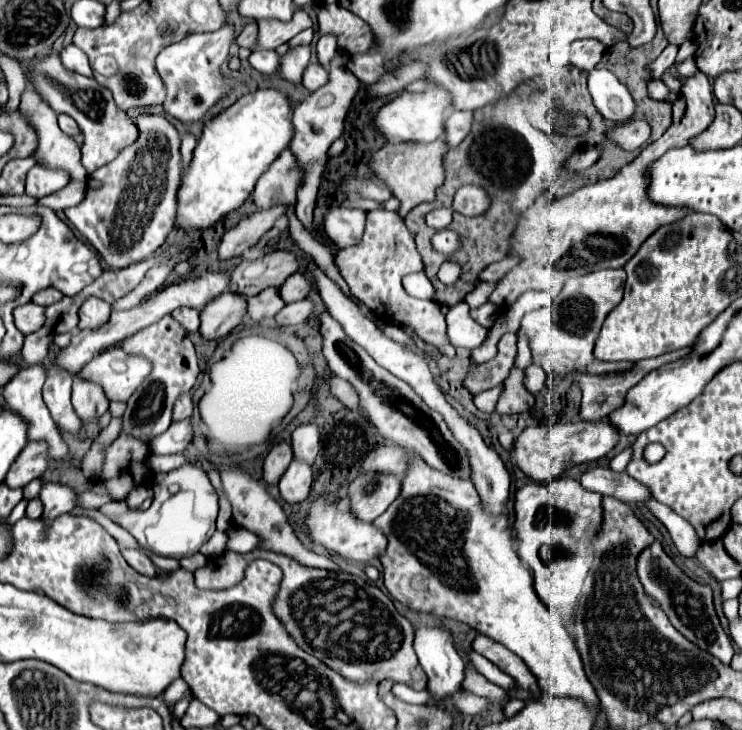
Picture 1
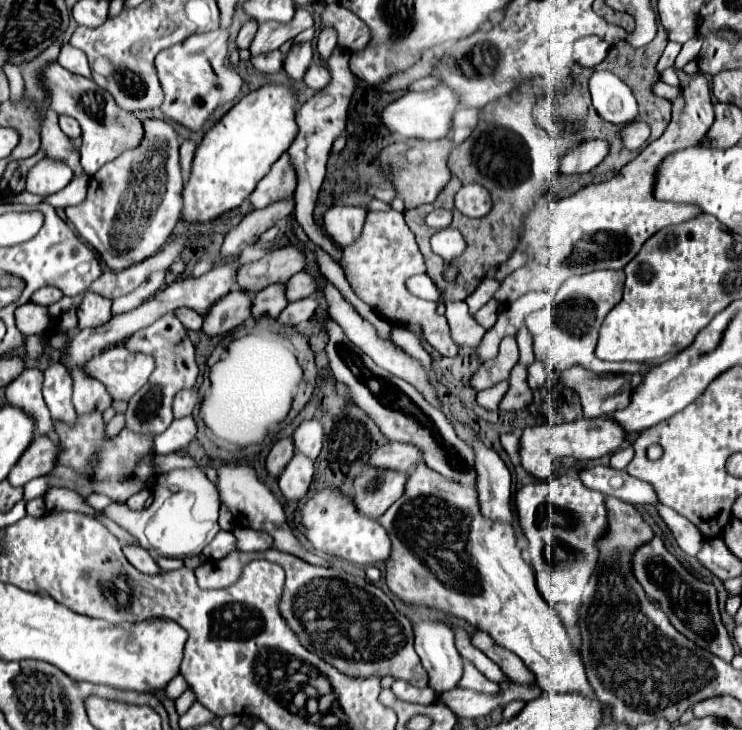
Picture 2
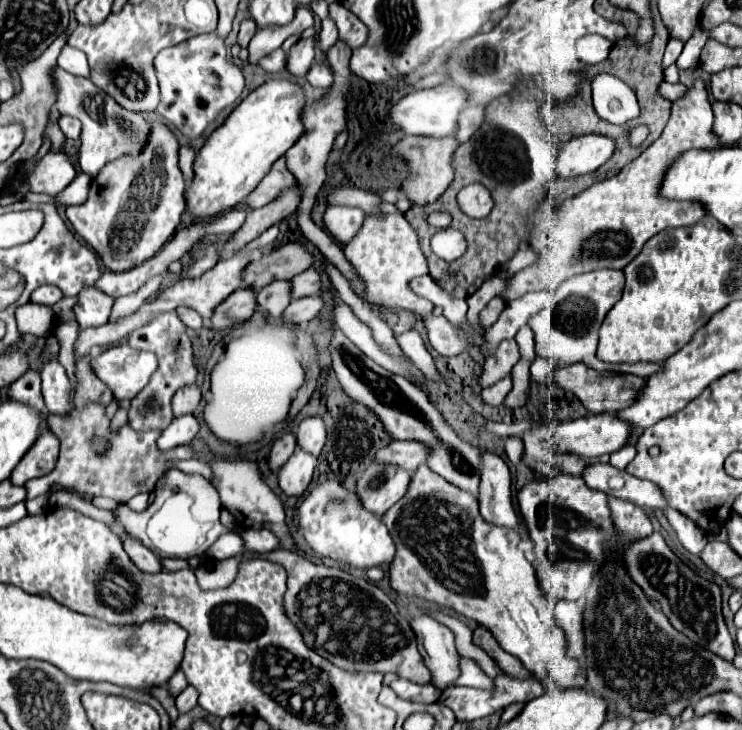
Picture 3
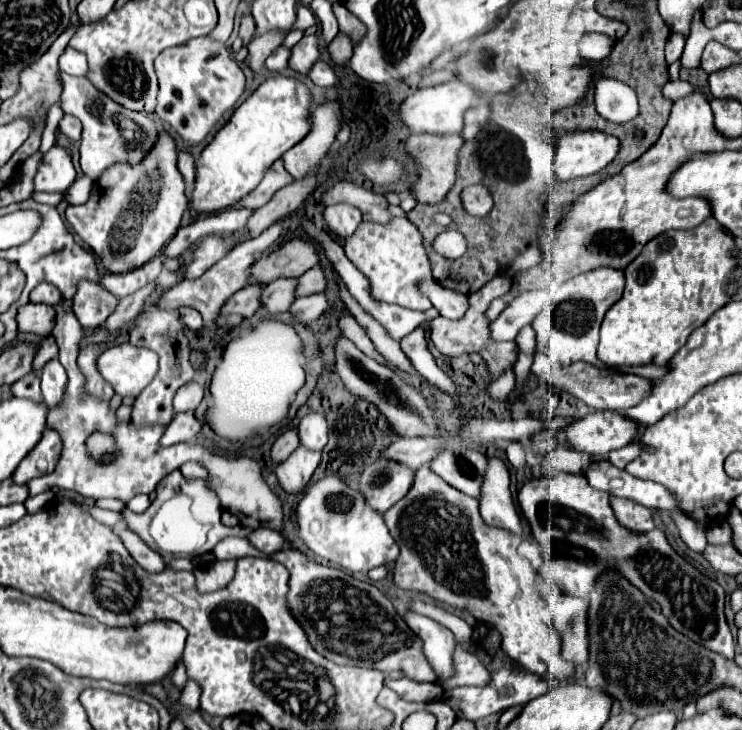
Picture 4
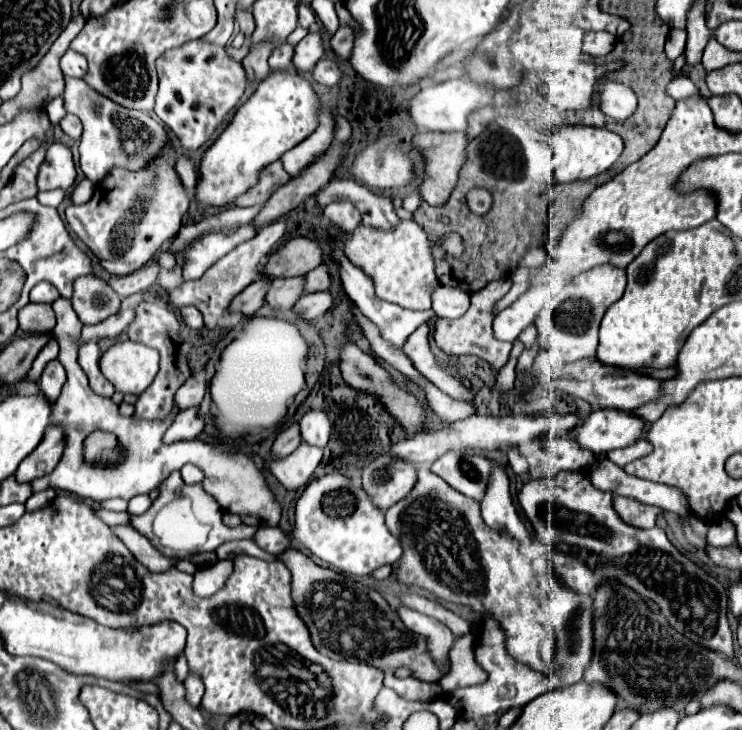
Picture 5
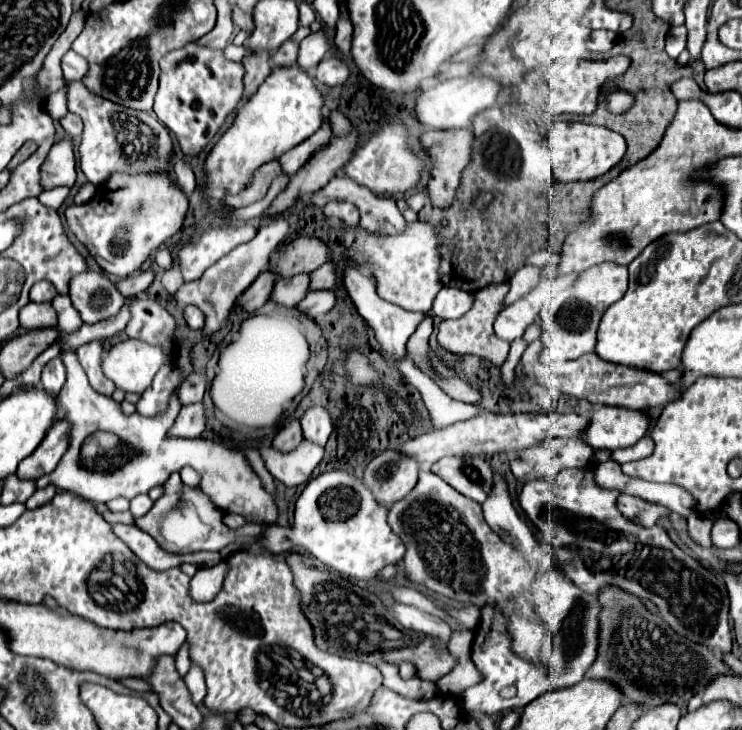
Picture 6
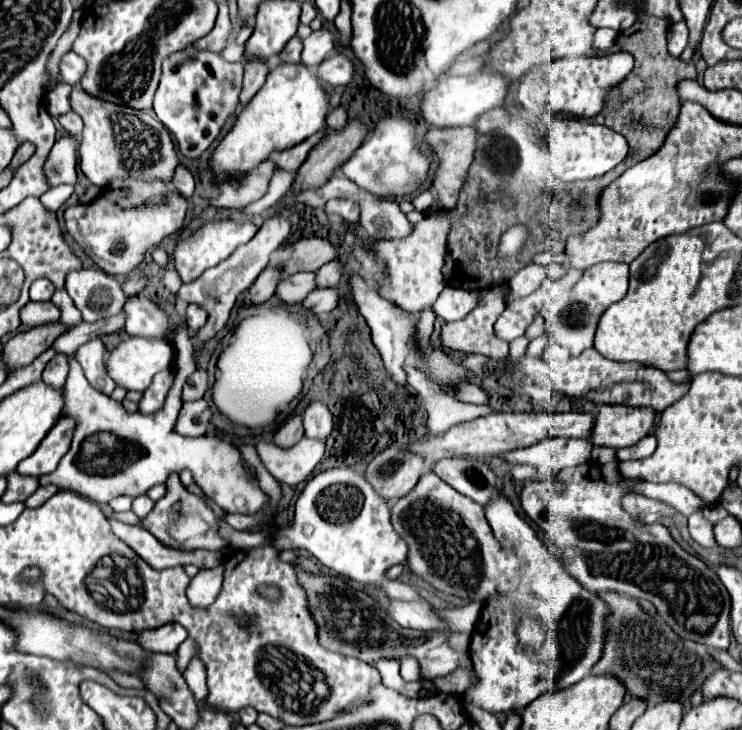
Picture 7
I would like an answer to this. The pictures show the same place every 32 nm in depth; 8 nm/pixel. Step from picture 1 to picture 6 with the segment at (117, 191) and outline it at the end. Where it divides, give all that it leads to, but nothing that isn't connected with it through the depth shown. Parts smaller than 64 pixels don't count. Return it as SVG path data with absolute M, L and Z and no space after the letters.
M112 176L108 184L98 186L96 196L88 204L72 204L66 208L68 230L76 236L80 244L88 248L88 254L98 262L98 266L106 274L124 278L136 272L164 240L180 232L188 210L188 198L174 186L176 184L172 184L172 176Z

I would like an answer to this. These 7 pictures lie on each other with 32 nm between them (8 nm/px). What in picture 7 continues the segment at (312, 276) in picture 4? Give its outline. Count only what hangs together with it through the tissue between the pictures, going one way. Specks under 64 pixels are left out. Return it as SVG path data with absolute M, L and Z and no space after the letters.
M340 260L324 264L324 268L320 268L316 272L318 288L336 288L340 284L342 276L344 276L344 264Z

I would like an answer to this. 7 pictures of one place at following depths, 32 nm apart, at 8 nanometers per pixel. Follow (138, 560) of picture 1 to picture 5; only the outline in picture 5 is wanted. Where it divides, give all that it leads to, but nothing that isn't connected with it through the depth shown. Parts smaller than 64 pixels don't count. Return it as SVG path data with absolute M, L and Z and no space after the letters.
M114 526L112 530L128 546L128 550L134 552L136 560L140 560L148 570L164 572L164 570L176 566L178 558L166 558L144 534L136 532L136 528L132 528L132 526Z

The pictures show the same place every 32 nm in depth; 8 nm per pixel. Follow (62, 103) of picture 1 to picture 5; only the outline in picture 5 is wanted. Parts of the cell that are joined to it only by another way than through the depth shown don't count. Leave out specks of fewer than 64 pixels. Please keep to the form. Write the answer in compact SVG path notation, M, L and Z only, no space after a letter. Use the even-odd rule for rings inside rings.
M66 78L64 88L64 106L70 114L76 114L82 124L82 140L80 140L80 168L86 178L94 184L100 184L114 168L124 168L130 172L144 170L160 152L168 146L168 132L166 128L154 120L148 112L128 110L98 92L92 92L88 84L80 78ZM128 144L128 150L124 150Z

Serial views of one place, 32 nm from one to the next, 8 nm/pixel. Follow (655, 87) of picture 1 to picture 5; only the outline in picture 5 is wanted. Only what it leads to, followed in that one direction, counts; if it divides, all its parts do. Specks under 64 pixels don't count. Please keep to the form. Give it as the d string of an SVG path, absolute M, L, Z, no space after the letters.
M682 76L682 78L676 78L672 84L668 84L668 94L672 98L690 98L690 96L698 96L700 92L690 78Z

